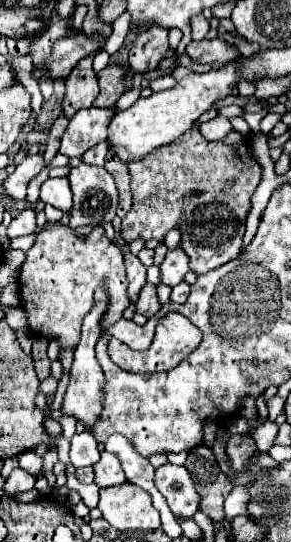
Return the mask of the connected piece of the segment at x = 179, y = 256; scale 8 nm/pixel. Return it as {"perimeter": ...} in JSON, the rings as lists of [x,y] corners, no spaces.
{"perimeter":[[[177,245],[177,249],[167,251],[167,257],[161,265],[161,283],[175,287],[183,281],[183,277],[189,273],[189,257],[185,251]]]}

